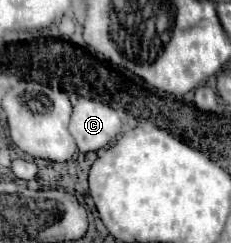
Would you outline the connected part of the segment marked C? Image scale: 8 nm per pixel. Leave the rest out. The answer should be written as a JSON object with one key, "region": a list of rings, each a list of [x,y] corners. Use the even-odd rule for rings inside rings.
{"region":[[[79,97],[73,105],[69,131],[81,153],[107,147],[121,129],[121,119],[115,109],[105,103]]]}

